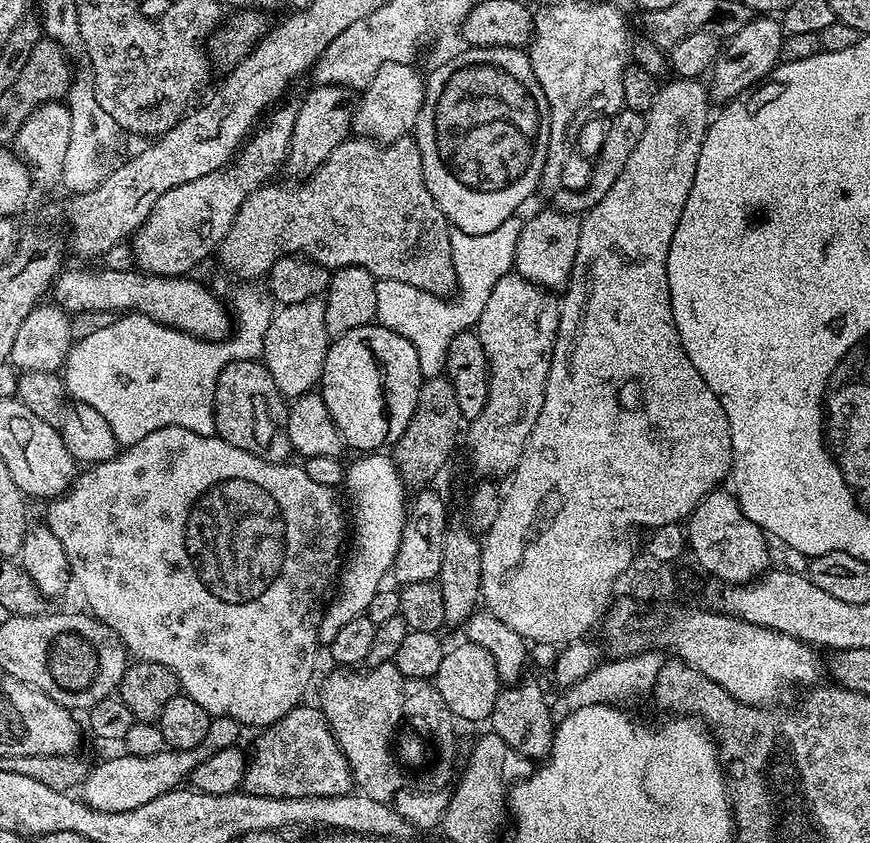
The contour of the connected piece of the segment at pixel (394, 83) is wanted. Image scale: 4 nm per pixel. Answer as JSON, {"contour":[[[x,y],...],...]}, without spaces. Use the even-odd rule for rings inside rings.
{"contour":[[[411,63],[387,64],[374,74],[374,78],[363,89],[360,105],[355,105],[352,114],[352,129],[357,137],[392,144],[401,136],[411,133],[424,101],[424,80],[412,69]]]}

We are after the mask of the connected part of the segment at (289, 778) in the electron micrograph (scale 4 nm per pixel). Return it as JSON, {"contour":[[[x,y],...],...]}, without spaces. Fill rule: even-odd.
{"contour":[[[297,706],[279,722],[271,725],[272,788],[271,795],[286,798],[307,796],[345,796],[353,791],[354,781],[346,754],[338,746],[332,728],[319,707]]]}

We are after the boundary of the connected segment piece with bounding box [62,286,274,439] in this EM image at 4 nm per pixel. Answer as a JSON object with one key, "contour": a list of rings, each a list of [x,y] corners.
{"contour":[[[252,286],[240,287],[244,288],[238,289],[233,294],[232,300],[230,299],[235,316],[234,327],[227,340],[199,340],[197,336],[159,324],[157,320],[143,316],[141,312],[130,312],[117,315],[110,326],[102,326],[102,330],[97,330],[95,334],[89,334],[87,338],[75,341],[62,369],[67,395],[73,401],[98,410],[98,414],[106,418],[110,430],[114,430],[115,439],[120,437],[120,404],[134,406],[138,412],[136,416],[140,416],[142,420],[140,426],[146,426],[150,434],[166,426],[182,426],[186,430],[194,430],[194,434],[215,436],[214,390],[218,382],[218,374],[222,374],[225,366],[235,360],[254,360],[263,357],[266,330],[270,330],[274,311],[273,301],[263,291],[255,292]]]}

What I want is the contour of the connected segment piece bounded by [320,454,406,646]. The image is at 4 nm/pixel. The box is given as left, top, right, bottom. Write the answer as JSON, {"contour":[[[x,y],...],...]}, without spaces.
{"contour":[[[364,454],[353,464],[349,463],[346,468],[346,488],[352,491],[352,504],[350,516],[356,519],[356,553],[352,556],[352,561],[343,569],[342,575],[338,580],[340,593],[336,596],[336,605],[331,605],[330,610],[325,611],[324,617],[320,620],[320,644],[327,646],[334,642],[334,637],[346,622],[355,616],[363,616],[367,613],[370,606],[370,598],[385,583],[384,575],[387,577],[392,570],[392,563],[398,554],[398,546],[402,542],[402,530],[406,519],[406,504],[404,508],[404,492],[406,485],[400,478],[399,472],[391,455],[388,454]]]}

